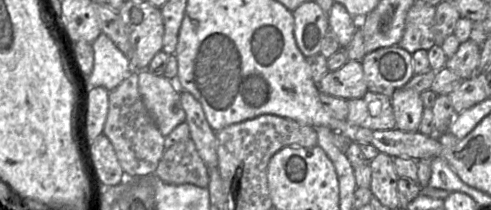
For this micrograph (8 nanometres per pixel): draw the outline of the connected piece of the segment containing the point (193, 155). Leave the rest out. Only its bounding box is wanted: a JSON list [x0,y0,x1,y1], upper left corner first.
[154,137,209,188]

